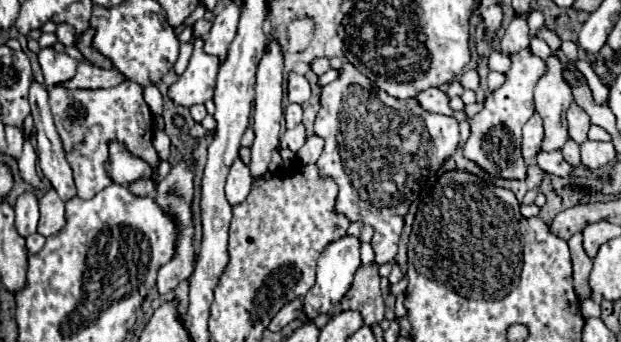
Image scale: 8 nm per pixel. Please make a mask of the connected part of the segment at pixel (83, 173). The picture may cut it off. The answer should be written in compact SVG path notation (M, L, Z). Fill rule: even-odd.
M122 82L106 90L68 90L54 86L50 90L50 108L60 140L64 144L66 160L72 166L74 182L80 198L92 198L102 188L112 184L108 178L108 142L124 142L130 154L144 158L152 170L158 168L158 154L152 146L152 112L142 98L142 86L136 82Z

